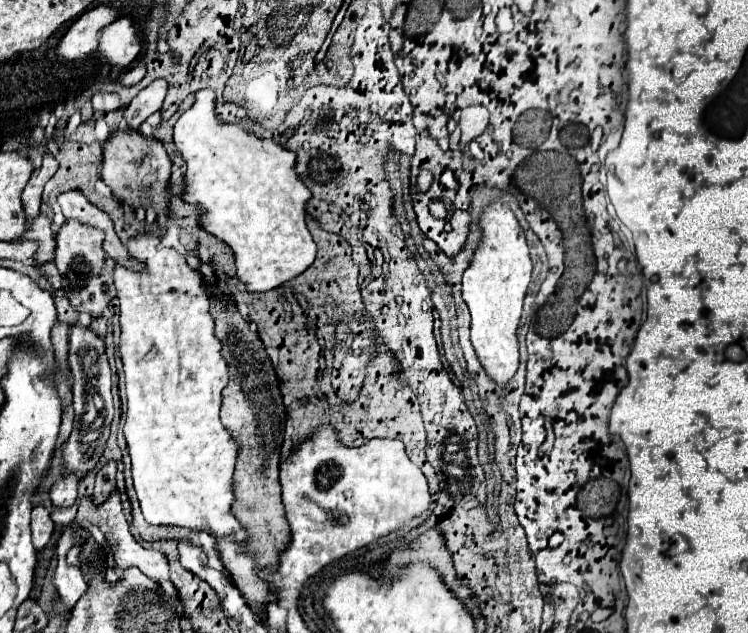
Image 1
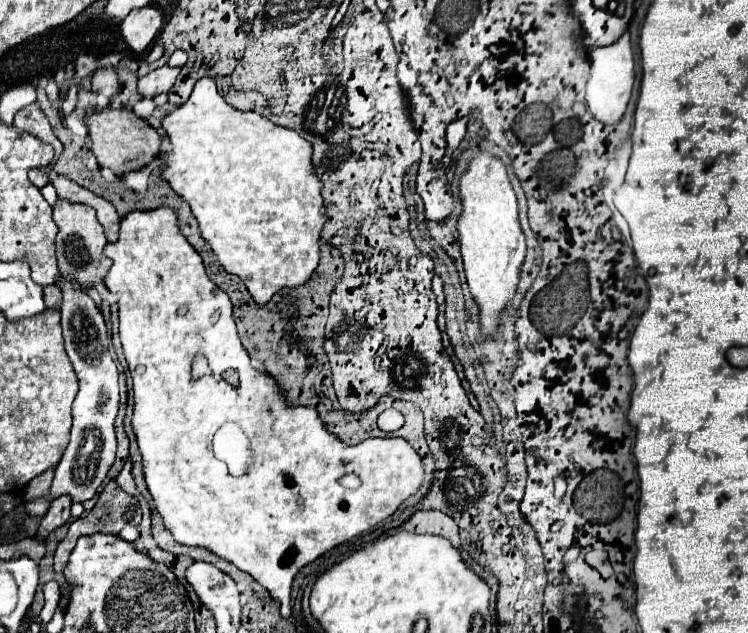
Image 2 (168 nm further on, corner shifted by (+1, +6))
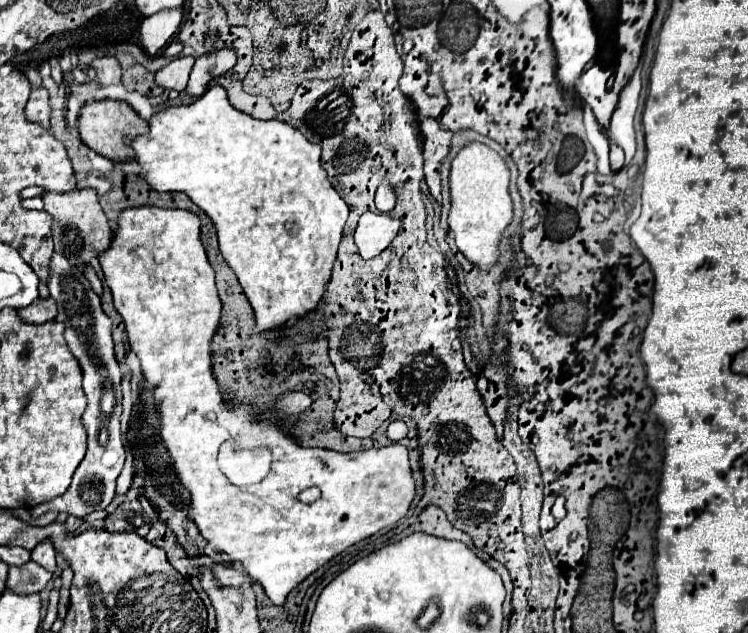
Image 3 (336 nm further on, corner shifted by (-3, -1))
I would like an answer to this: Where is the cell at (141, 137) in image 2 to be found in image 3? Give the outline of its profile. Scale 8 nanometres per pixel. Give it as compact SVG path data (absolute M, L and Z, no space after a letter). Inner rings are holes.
M101 100L101 102L87 102L81 108L77 128L81 134L81 140L95 150L97 154L113 160L113 162L125 162L135 158L135 150L125 144L125 138L133 140L141 134L149 132L149 124L139 118L139 114L127 104L127 102L115 102L115 100Z

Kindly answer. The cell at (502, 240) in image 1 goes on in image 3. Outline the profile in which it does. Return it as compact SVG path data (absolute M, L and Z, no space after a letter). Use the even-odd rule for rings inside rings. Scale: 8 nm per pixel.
M469 142L453 160L451 176L451 212L449 228L457 248L479 270L489 270L501 258L499 242L513 222L513 202L509 196L509 168L505 160L481 142Z

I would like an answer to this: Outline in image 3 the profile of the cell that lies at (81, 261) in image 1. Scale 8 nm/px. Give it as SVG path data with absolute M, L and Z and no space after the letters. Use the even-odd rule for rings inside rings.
M75 188L65 194L61 192L45 192L43 194L45 212L53 216L53 240L55 240L55 252L63 254L73 262L73 266L81 268L91 262L91 258L99 258L109 246L111 246L111 226L107 222L105 212L99 206L97 194L93 188Z

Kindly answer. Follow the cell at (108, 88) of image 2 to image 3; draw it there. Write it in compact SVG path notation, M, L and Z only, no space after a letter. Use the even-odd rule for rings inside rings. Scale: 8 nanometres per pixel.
M113 56L105 58L95 58L91 62L91 68L97 72L97 82L101 86L111 86L111 84L121 84L121 68L119 62Z

